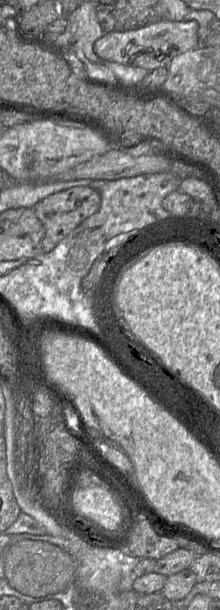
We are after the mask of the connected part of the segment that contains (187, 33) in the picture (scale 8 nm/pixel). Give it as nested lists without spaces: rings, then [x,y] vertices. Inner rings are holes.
[[[160,19],[131,31],[107,32],[94,43],[93,50],[101,59],[120,64],[131,64],[152,71],[158,67],[168,67],[175,56],[198,46],[198,24],[196,21],[172,22]]]

